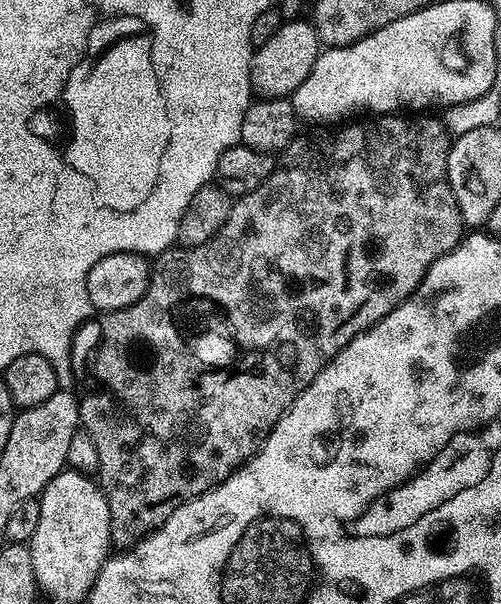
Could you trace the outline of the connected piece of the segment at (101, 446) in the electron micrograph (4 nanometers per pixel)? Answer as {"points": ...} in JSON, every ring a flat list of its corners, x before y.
{"points":[[377,114,372,118,362,119,365,120,362,124,353,124,357,122,346,123,344,126,341,126,346,126,346,128,341,128,338,132,329,132,326,136,304,136,304,134,294,136,293,141,285,147,285,151,280,153,272,174,270,174,258,188,251,190,251,194,239,196,233,200,231,210,227,214,227,222,223,222,223,226,219,226,219,230,210,240,203,242,203,246,195,246,194,248,174,246,168,248,166,252,160,253,160,255,152,261,151,271,149,273,149,285,143,294,143,298,139,298,133,304,125,305,124,308,116,308,114,312,106,312,100,317,102,319,101,345,98,346,97,357,93,360,93,376,101,383,102,390,109,395,109,404,82,403,79,408,79,420,83,425,85,435,91,438,91,442,95,444,95,451,99,454,99,470,97,471,97,476,99,477,101,490,107,498,111,524,109,538,114,549,128,550,132,548,134,544,138,544,140,540,144,540,150,532,161,528,166,518,179,506,183,506,189,500,195,499,196,496,201,496,203,493,211,491,216,484,223,483,232,472,237,471,242,464,249,461,250,458,255,455,258,448,261,447,264,440,268,438,270,429,277,425,279,418,283,418,283,414,295,402,295,398,299,398,302,390,307,386,311,386,313,379,329,365,331,358,335,358,335,354,339,354,339,350,343,350,343,346,347,346,347,342,355,339,360,332,366,332,368,328,373,328,384,316,391,314,391,310,395,310,400,306,400,304,420,286,431,265,439,258,443,258,451,249,456,248,457,245,461,243,467,225,459,214,459,206,455,202,455,194,451,190,449,175,447,174,451,133,445,129,444,123,442,123,438,117,436,120,433,116,436,115]]}

